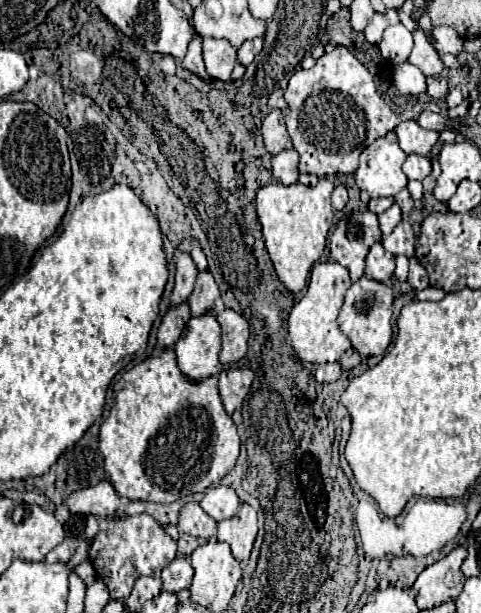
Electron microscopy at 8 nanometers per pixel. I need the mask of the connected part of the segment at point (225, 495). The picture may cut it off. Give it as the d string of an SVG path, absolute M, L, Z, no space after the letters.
M218 485L218 487L210 487L204 495L204 499L200 501L200 507L216 521L224 521L224 519L232 519L238 513L240 501L238 495L232 487L226 485Z

